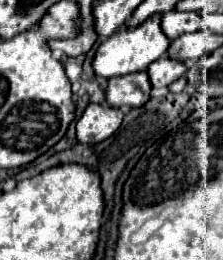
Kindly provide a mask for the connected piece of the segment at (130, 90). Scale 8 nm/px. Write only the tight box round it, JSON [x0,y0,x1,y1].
[106,71,150,107]

